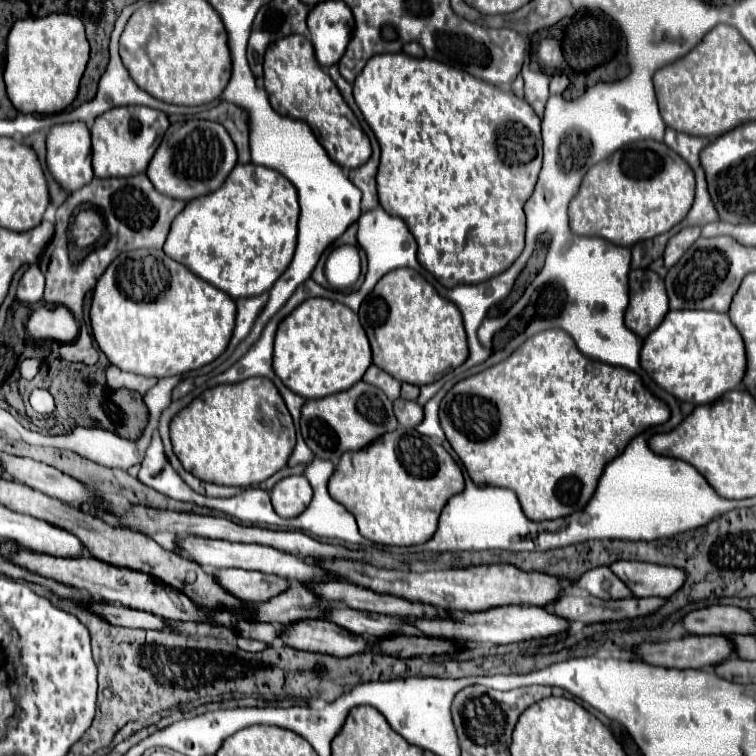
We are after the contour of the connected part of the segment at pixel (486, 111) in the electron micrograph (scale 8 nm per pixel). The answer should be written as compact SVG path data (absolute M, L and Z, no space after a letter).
M378 54L370 58L370 62L364 66L364 70L358 74L354 82L354 100L358 108L364 114L364 120L374 130L380 148L380 168L378 168L378 198L380 206L406 222L410 232L414 234L418 242L418 260L420 264L436 276L436 280L446 286L454 288L458 284L476 284L486 282L492 276L498 276L502 270L506 270L524 250L524 232L526 232L526 218L524 218L524 204L534 192L534 186L538 182L538 174L542 168L542 136L540 136L540 118L534 114L532 106L514 96L512 92L504 92L502 88L496 88L494 84L488 84L484 80L478 80L462 70L456 70L452 66L446 66L442 62L430 60L430 58L412 58L406 54Z

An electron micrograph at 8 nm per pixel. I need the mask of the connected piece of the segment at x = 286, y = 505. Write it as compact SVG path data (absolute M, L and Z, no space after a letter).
M288 476L272 488L272 506L282 518L294 518L312 500L312 486L304 476Z

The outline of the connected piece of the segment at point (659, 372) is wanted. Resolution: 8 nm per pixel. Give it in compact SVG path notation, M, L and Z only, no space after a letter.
M672 310L666 314L662 324L644 340L640 364L658 386L668 390L676 398L692 404L710 404L718 400L724 392L730 392L740 386L746 374L746 346L738 328L732 324L728 312Z

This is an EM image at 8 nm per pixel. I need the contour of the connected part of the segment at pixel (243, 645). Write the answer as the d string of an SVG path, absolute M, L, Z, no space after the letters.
M241 636L237 639L237 645L240 649L252 653L262 651L268 647L263 642L258 642L256 640L247 639Z

